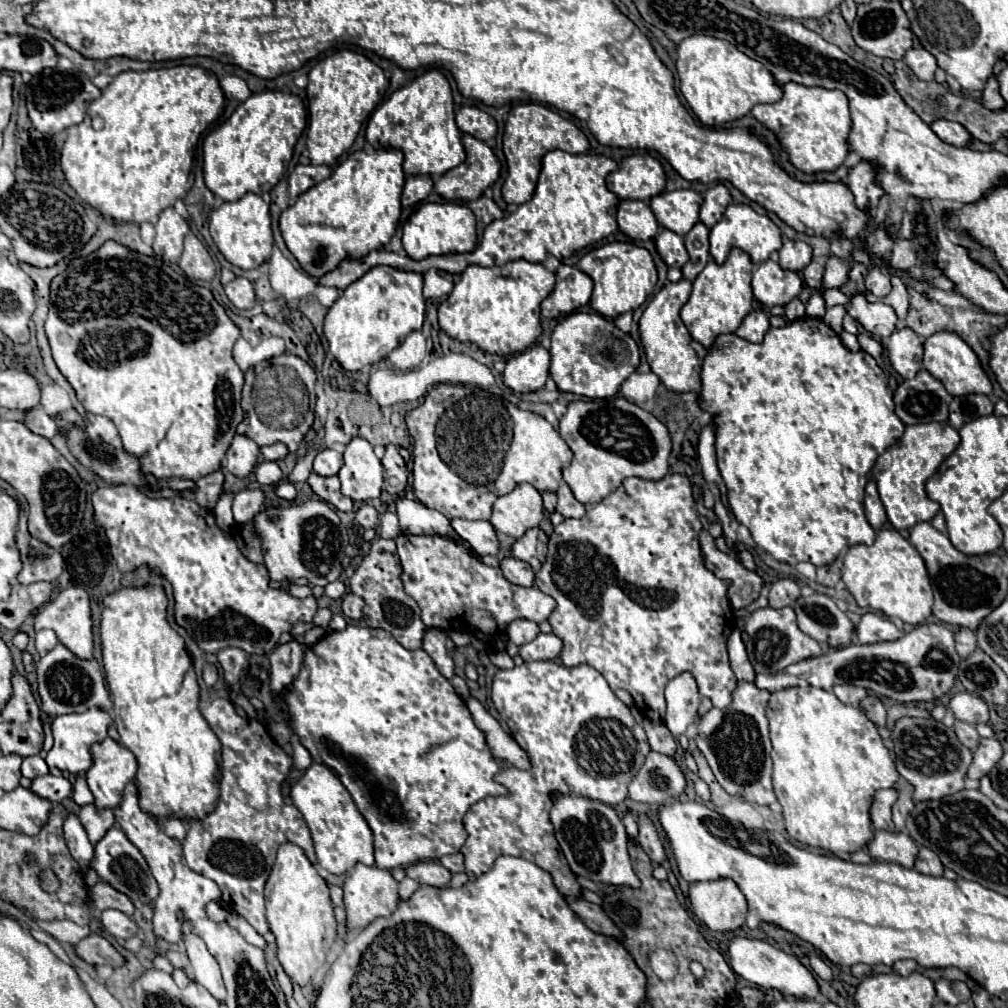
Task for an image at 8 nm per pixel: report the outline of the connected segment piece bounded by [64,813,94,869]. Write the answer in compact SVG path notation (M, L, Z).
M68 813L68 817L64 819L64 839L66 839L70 853L80 863L80 867L88 869L88 863L94 855L94 847L86 837L86 831L84 831L80 819L74 813Z

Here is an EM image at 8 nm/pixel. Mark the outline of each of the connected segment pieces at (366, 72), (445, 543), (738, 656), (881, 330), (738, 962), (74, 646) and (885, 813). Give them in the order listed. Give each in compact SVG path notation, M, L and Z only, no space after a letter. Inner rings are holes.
M340 49L318 61L308 73L306 87L308 111L312 113L306 137L310 161L330 167L336 165L338 157L352 147L362 123L384 101L386 91L388 79L384 71L362 53L356 53L352 49Z
M398 535L398 557L402 563L400 579L404 589L422 609L426 627L466 625L488 635L500 633L512 619L532 617L534 623L548 619L556 601L538 587L520 587L502 577L500 569L480 563L460 543L440 535Z
M736 627L732 631L732 635L728 637L728 655L730 655L730 663L732 663L732 669L736 673L738 679L744 679L744 681L750 681L754 679L754 669L748 661L748 655L746 655L746 647L740 639L740 629Z
M856 293L850 297L850 301L844 307L852 319L856 319L866 331L870 331L878 339L890 337L892 331L896 329L898 317L894 309L886 303L880 303L880 301L870 303L866 295Z
M734 937L730 943L730 965L740 977L744 977L746 981L750 981L750 985L756 985L760 989L778 989L788 995L808 997L808 999L818 997L818 985L812 973L794 955L780 951L768 941L750 939L750 937Z
M68 587L60 591L56 599L46 603L46 607L40 611L40 615L34 621L34 629L52 629L58 635L58 641L66 645L74 655L80 659L90 659L94 651L92 641L92 613L90 613L90 597L82 587Z
M880 789L874 795L874 801L870 805L870 819L874 829L890 831L890 807L898 799L898 793L894 789Z

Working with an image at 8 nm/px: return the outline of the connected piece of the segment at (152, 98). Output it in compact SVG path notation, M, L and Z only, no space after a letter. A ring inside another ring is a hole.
M178 65L170 69L124 71L116 75L114 81L102 89L102 95L88 105L84 121L68 129L68 139L60 157L66 181L88 205L106 217L136 225L144 221L156 223L166 207L172 207L176 199L184 199L188 193L194 147L200 135L220 117L225 99L218 77L204 67ZM94 115L104 119L102 131L94 131L90 125Z

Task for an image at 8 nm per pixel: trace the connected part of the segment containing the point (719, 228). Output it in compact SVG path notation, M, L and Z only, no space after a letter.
M730 205L724 217L710 229L710 255L716 263L724 263L732 247L750 253L754 263L762 263L770 257L772 251L778 251L782 247L782 235L770 217L756 213L750 205Z

